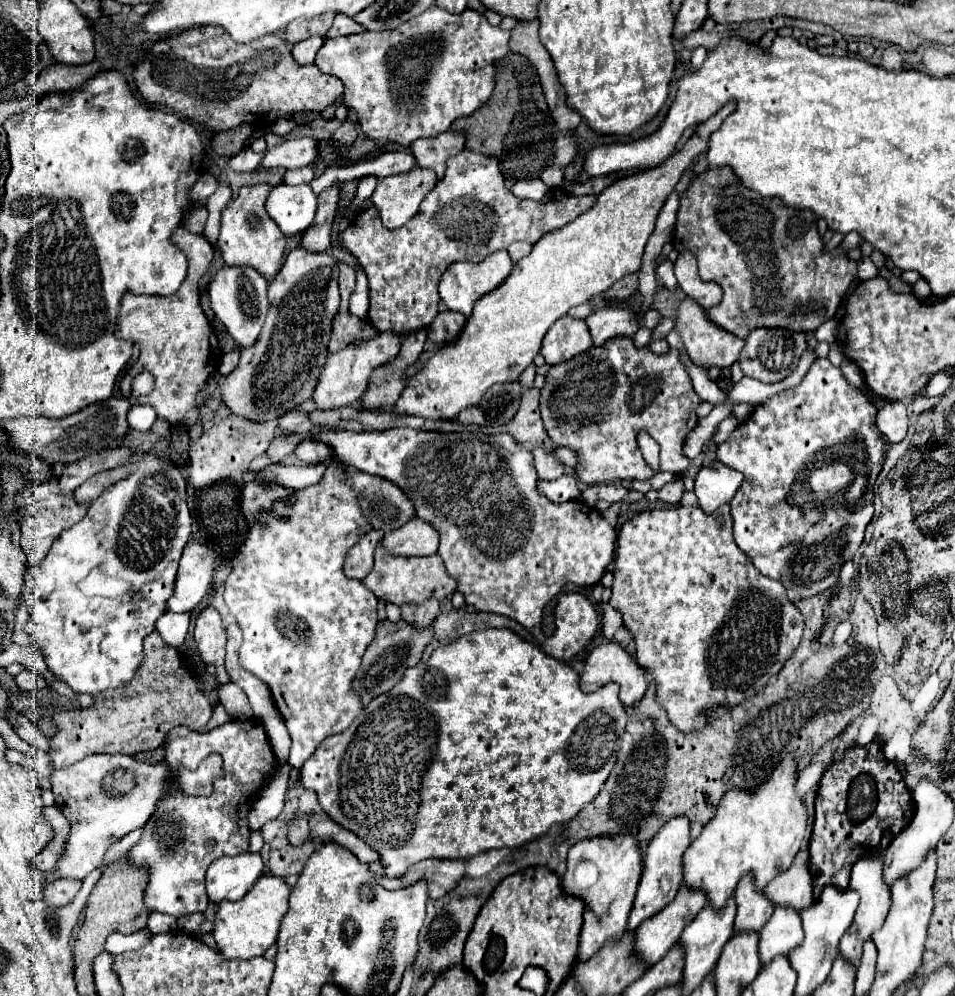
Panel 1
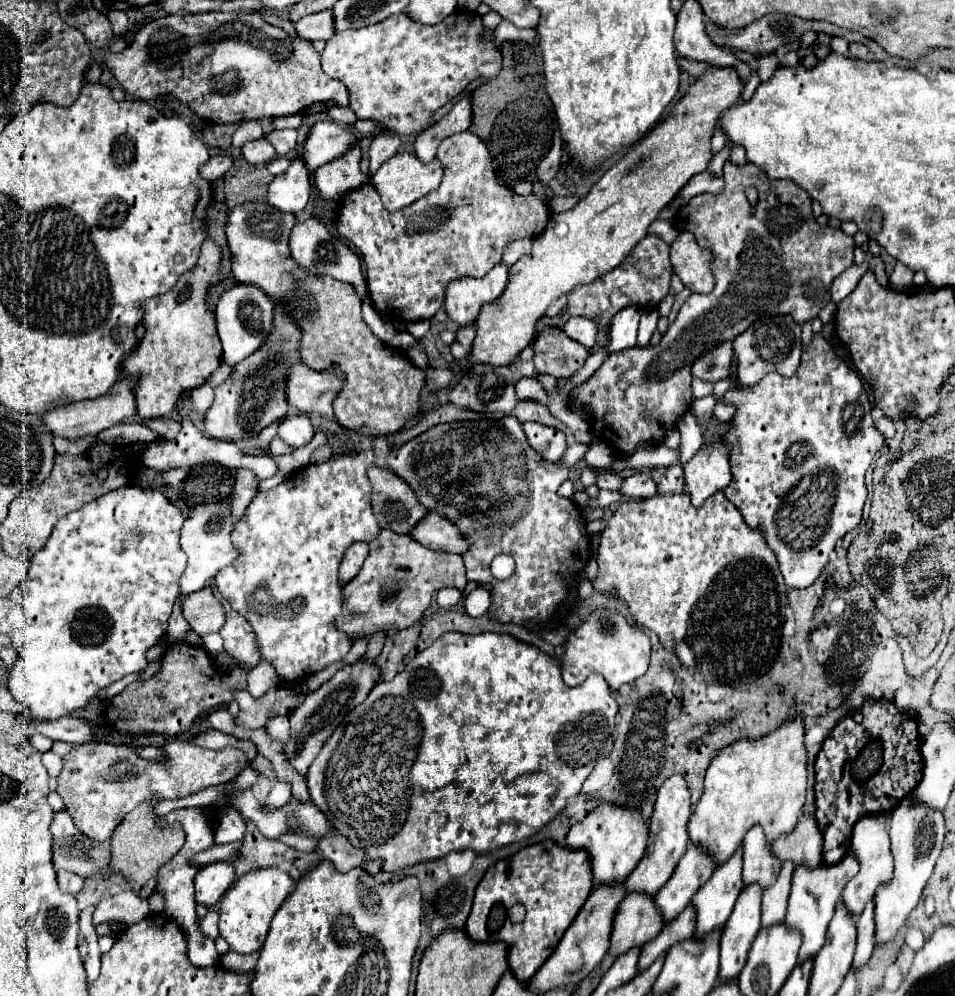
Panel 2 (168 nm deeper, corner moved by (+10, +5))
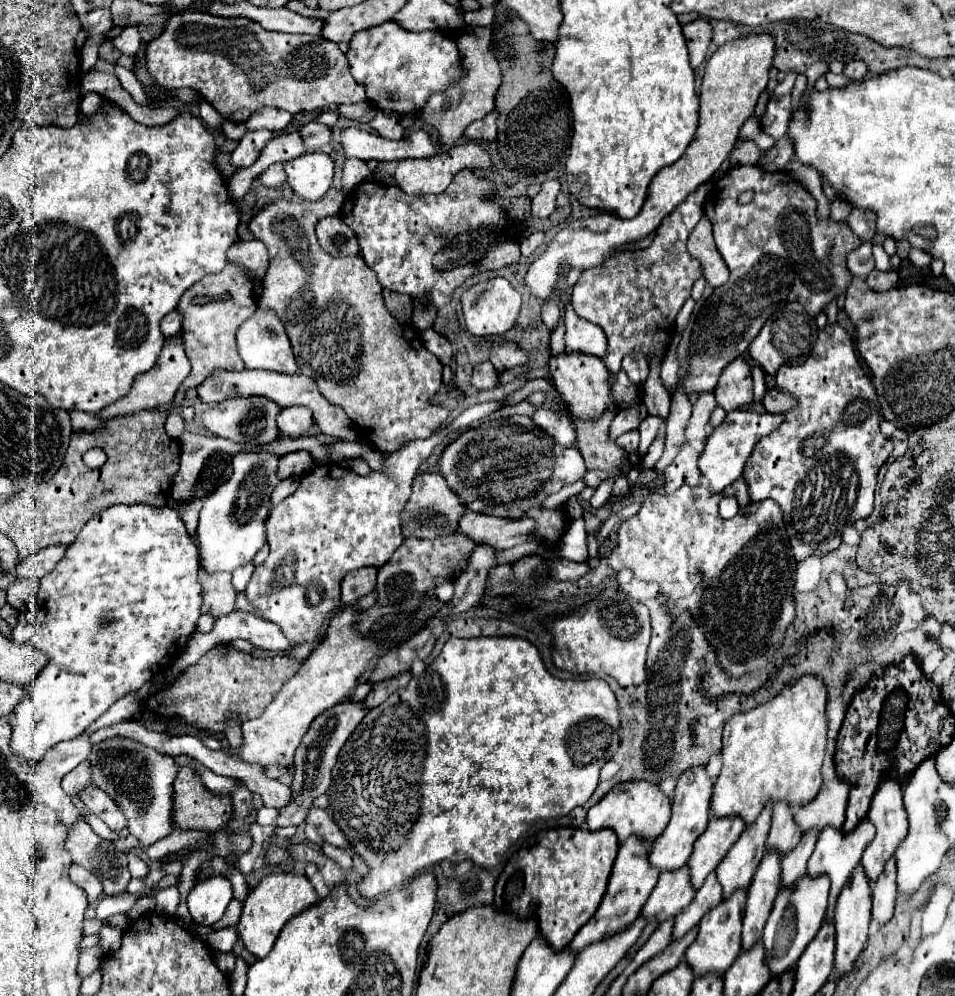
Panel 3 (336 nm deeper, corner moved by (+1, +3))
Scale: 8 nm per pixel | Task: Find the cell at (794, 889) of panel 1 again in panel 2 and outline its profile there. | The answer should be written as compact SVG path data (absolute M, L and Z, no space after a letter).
M802 815L796 829L772 843L774 855L784 861L792 861L794 867L806 865L808 869L818 867L822 861L822 835L818 831L814 815Z

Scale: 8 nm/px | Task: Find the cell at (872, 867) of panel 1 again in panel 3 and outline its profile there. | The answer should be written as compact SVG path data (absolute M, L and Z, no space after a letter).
M885 779L885 781L881 781L881 787L877 789L877 795L873 797L873 803L869 807L869 815L867 817L877 827L877 833L873 837L873 843L869 843L869 847L865 847L865 855L863 855L861 863L863 863L869 879L875 881L881 875L881 871L885 867L885 861L895 853L895 849L899 847L899 843L907 835L907 815L905 815L903 791L901 791L901 781L899 779Z

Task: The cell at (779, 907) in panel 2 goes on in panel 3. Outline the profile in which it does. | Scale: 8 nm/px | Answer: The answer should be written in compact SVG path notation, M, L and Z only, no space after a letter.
M807 831L807 833L803 833L801 843L793 851L789 851L789 855L785 855L781 859L781 867L783 867L781 879L783 879L785 887L793 885L801 875L805 875L807 861L811 857L813 849L815 849L815 843L817 843L817 835L819 835L819 831Z

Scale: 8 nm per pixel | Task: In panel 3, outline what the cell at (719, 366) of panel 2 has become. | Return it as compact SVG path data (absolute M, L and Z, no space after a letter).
M741 357L729 363L723 369L713 393L717 397L719 407L727 413L741 407L749 407L753 403L753 379L749 375L749 365Z

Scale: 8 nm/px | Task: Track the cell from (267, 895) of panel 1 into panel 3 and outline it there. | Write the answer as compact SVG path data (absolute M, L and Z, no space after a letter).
M271 873L267 875L257 887L251 889L245 905L243 905L243 915L239 923L239 933L245 943L245 947L257 957L265 957L271 947L275 945L275 939L281 931L281 927L301 911L309 909L309 905L315 905L319 901L319 895L315 893L313 885L305 875L297 873Z

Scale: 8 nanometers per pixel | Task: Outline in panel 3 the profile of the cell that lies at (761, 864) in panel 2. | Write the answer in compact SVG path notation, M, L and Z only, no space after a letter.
M773 803L773 823L767 839L767 849L777 849L785 855L801 839L801 829L793 823L793 811L789 803Z

